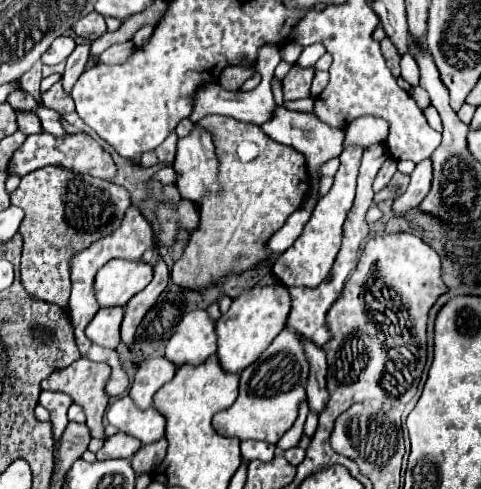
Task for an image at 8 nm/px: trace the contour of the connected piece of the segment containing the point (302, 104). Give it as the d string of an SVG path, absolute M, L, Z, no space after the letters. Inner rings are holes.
M305 98L301 100L284 101L283 106L293 111L314 113L314 102L315 100L313 98Z

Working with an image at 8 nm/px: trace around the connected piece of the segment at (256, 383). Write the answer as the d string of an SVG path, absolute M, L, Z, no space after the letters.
M283 330L275 342L247 366L241 374L239 396L233 406L213 416L213 428L221 436L235 436L239 440L263 440L275 444L295 422L299 414L299 402L307 400L307 378L309 362L305 356L303 340L291 330Z

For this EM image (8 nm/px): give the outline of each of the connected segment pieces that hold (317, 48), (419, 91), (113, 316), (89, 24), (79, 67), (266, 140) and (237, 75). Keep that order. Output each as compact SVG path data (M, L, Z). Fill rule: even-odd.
M311 44L311 46L307 46L307 48L301 52L301 56L299 56L299 60L297 60L297 66L299 66L299 68L303 68L303 66L315 66L315 62L317 62L325 52L327 52L325 46L321 46L321 44Z
M417 86L417 88L411 90L411 98L417 102L417 106L419 106L421 110L425 110L425 108L431 106L431 102L429 102L429 94L427 94L421 86Z
M121 306L101 308L87 326L87 338L91 338L99 346L117 348L121 342L119 326L121 326L123 314L125 314L125 308Z
M89 12L85 18L81 18L75 26L73 26L75 34L85 38L85 40L95 40L99 38L101 34L107 32L107 24L105 24L105 18L99 16L97 12Z
M79 44L71 56L67 58L67 68L65 68L65 92L71 92L71 86L77 82L79 74L83 74L83 70L87 68L87 58L89 58L89 48L91 44Z
M207 116L207 118L203 118L197 126L203 128L203 130L207 130L207 132L211 134L211 138L213 138L215 152L217 152L217 158L219 158L219 162L221 162L221 166L219 166L219 182L223 184L223 194L219 194L219 196L217 196L217 194L207 196L207 200L205 200L205 204L203 204L203 210L201 210L201 228L191 236L189 246L185 248L183 256L175 262L171 276L173 276L173 282L175 282L179 288L183 288L183 290L193 290L193 292L203 292L203 290L207 290L207 288L221 286L221 284L225 282L225 278L231 276L231 274L243 274L243 272L255 270L259 262L269 260L269 254L265 252L265 248L267 248L267 240L269 240L269 238L271 238L271 236L285 224L285 220L287 220L287 218L301 206L303 198L305 198L307 192L309 192L311 180L309 180L309 174L307 174L307 164L303 162L303 156L301 156L297 150L291 150L291 148L287 148L287 146L283 146L283 144L279 144L279 142L273 142L273 140L271 140L263 130L259 130L259 126L255 126L255 124L239 122L239 120L235 120L235 118L227 118L227 116Z
M228 66L221 72L218 83L226 90L237 91L253 75L254 69L246 70L240 66Z

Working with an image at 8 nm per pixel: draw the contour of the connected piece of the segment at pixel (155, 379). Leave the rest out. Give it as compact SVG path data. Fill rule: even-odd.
M149 358L145 360L135 374L135 380L131 384L129 396L135 400L139 408L149 408L153 404L153 394L167 384L177 372L177 366L169 362L167 358Z

